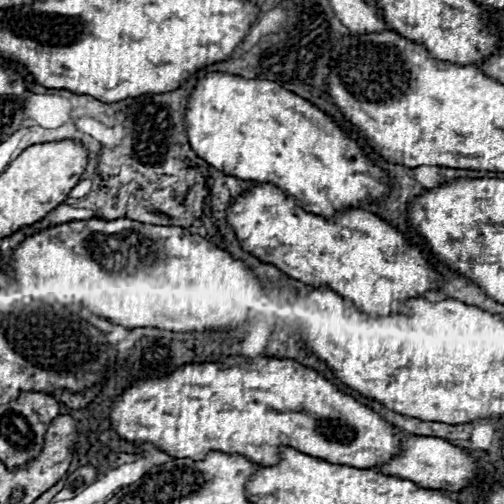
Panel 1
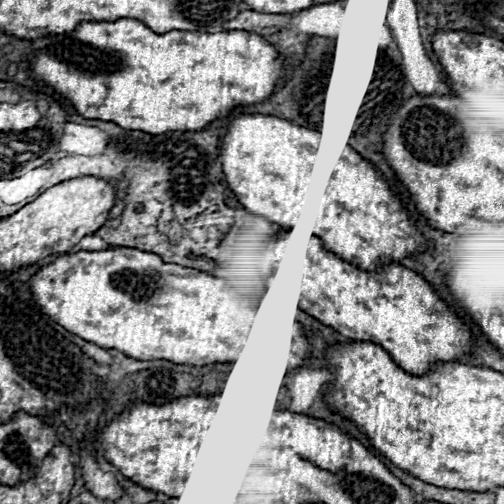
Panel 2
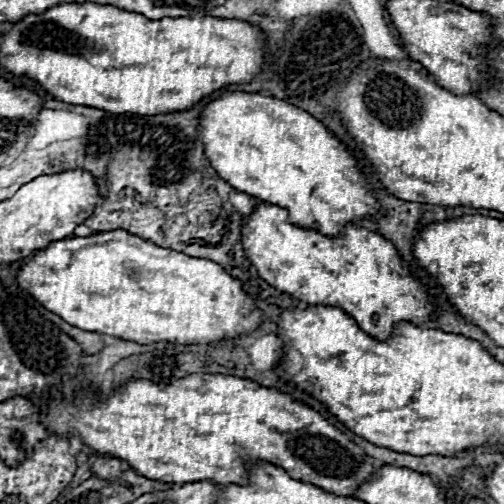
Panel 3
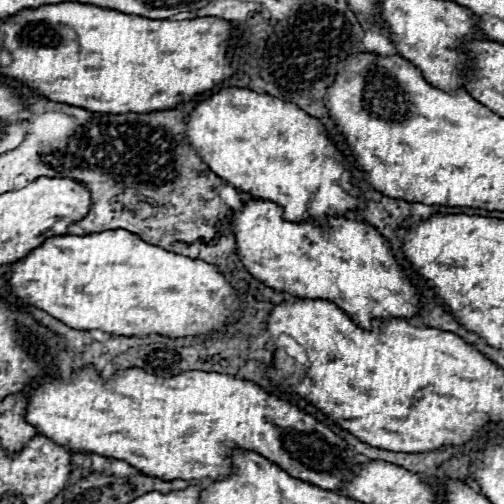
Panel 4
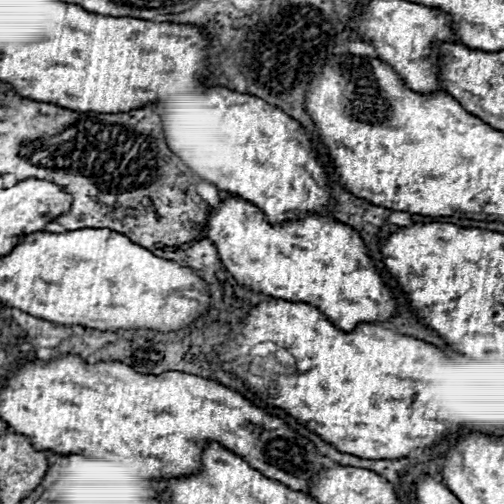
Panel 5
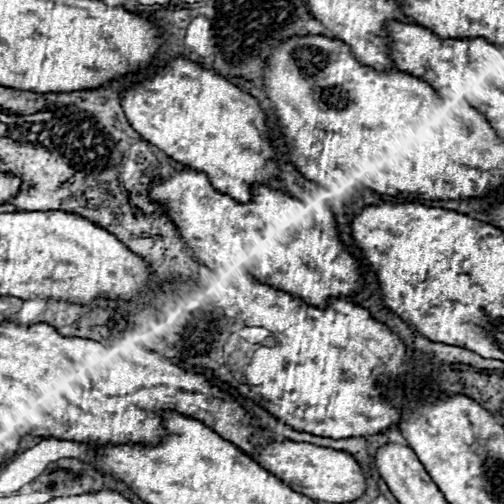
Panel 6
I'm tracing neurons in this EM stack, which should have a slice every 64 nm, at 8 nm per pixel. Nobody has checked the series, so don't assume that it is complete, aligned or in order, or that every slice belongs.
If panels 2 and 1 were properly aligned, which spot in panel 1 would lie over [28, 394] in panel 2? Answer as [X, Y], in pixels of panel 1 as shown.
[22, 368]

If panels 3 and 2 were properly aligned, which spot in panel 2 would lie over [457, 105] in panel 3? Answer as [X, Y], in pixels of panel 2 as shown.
[488, 137]

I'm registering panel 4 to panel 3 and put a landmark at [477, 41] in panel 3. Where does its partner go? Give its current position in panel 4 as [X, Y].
[477, 41]

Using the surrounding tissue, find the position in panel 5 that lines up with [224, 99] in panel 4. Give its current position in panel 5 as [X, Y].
[215, 103]

